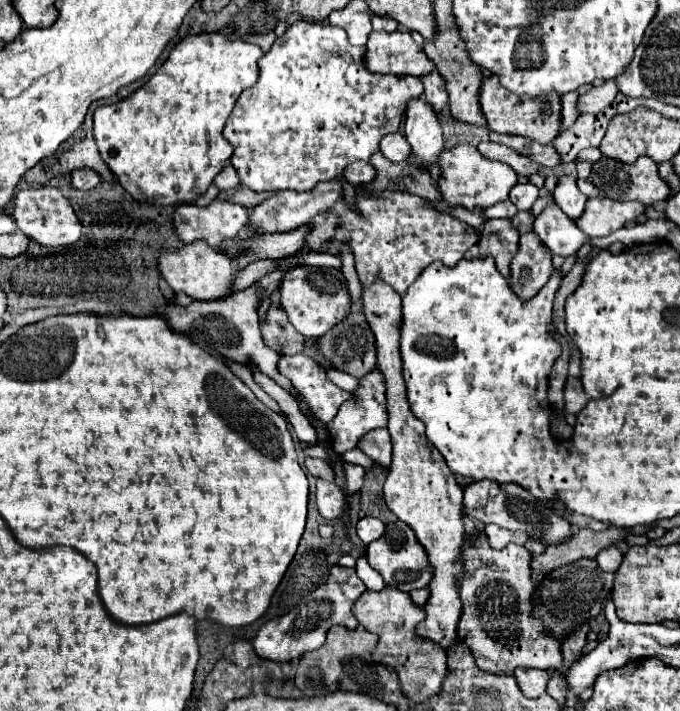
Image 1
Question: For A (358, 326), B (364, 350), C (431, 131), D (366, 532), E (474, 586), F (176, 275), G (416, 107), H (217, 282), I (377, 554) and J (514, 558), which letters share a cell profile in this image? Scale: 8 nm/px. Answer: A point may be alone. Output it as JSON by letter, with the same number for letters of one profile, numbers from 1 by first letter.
{"A":1,"B":1,"C":2,"D":3,"E":4,"F":5,"G":2,"H":5,"I":6,"J":4}

